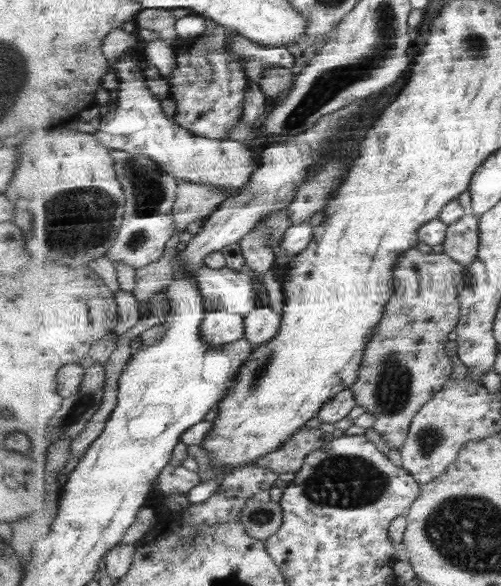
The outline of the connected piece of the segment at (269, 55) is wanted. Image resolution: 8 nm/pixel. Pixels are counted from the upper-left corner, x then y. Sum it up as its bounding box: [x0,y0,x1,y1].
[232,34,296,82]

